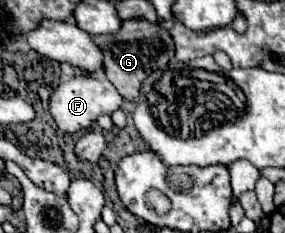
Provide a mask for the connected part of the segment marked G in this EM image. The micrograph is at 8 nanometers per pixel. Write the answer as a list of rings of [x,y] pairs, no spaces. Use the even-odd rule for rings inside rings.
[[[125,20],[125,30],[121,30],[121,34],[93,36],[93,40],[105,50],[105,74],[109,82],[127,102],[135,102],[141,92],[141,82],[175,56],[175,44],[167,28],[151,24],[149,20]]]

